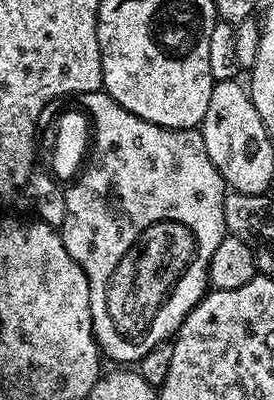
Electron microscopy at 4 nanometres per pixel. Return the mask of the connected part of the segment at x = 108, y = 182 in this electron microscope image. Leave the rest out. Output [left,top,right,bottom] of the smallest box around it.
[59,91,227,363]

